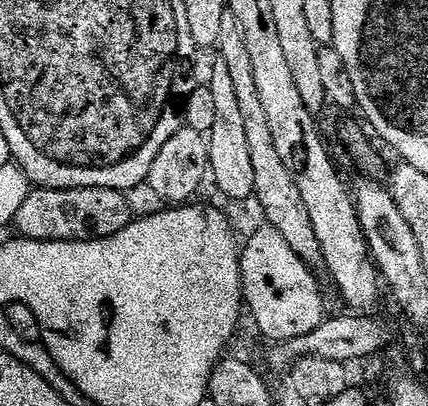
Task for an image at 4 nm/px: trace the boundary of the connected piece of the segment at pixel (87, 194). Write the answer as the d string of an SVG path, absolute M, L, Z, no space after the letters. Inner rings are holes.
M43 188L31 191L16 219L17 235L27 240L108 240L129 226L130 204L123 193L111 188Z

